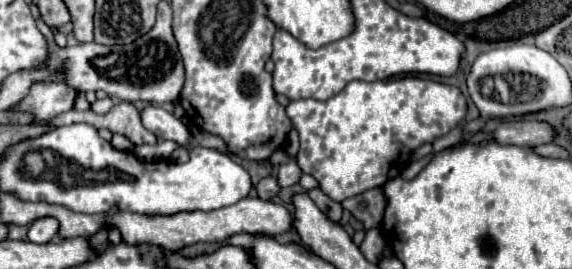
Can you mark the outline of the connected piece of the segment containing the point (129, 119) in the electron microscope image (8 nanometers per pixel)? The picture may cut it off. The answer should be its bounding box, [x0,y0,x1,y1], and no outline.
[48,102,156,146]

